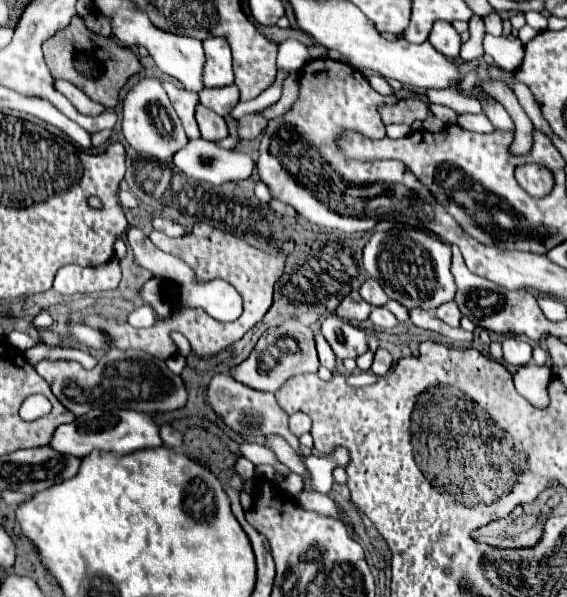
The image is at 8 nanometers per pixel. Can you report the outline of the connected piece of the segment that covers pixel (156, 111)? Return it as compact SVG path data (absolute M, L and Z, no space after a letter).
M141 80L127 92L123 100L123 134L137 154L157 162L169 162L173 154L189 142L159 80Z

